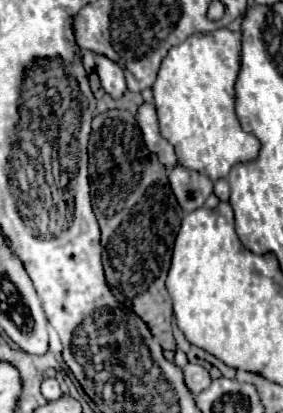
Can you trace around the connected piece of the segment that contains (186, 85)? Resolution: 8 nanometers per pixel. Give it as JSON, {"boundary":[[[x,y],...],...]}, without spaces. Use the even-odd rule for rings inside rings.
{"boundary":[[[227,28],[193,34],[165,56],[153,84],[161,136],[173,144],[179,164],[207,174],[213,182],[225,178],[235,164],[257,160],[261,144],[243,132],[235,114],[235,82],[241,68],[241,32]]]}

